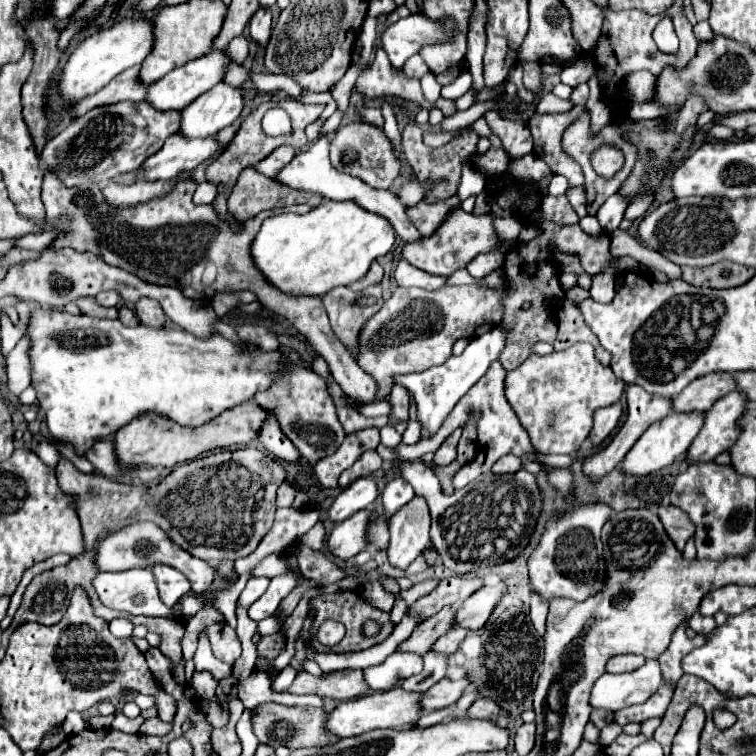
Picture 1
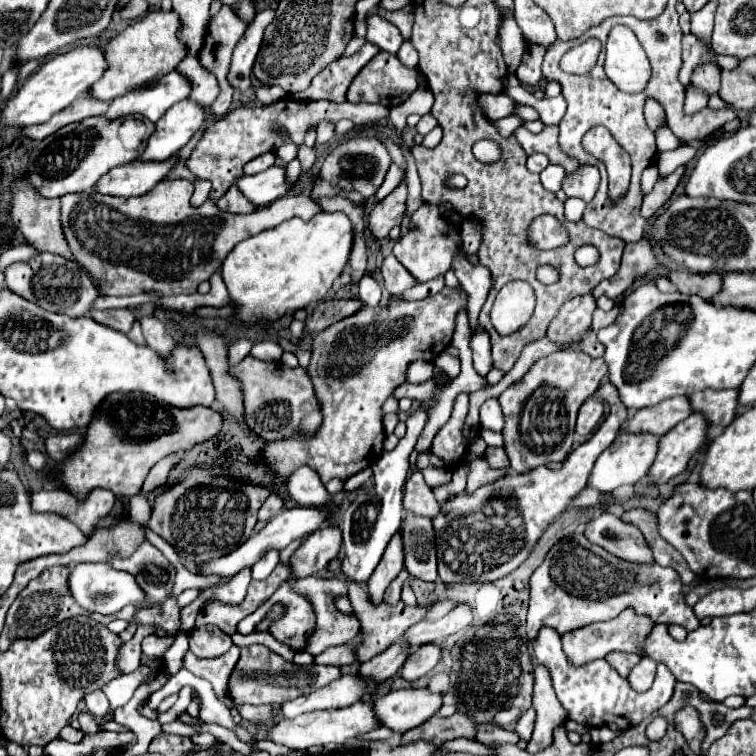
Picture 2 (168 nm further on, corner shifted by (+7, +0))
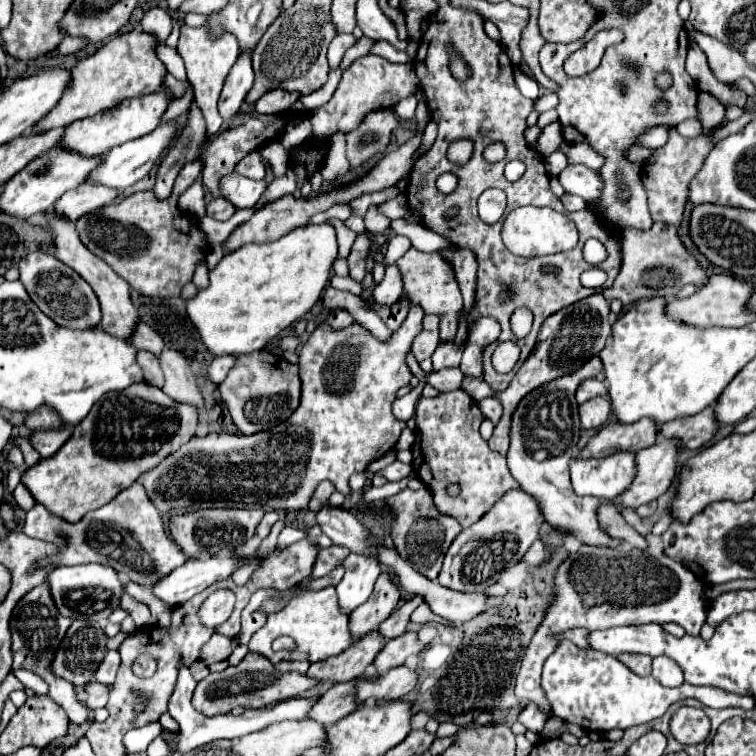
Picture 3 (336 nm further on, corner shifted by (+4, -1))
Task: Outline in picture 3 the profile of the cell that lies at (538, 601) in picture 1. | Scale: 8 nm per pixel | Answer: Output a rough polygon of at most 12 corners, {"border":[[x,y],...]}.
{"border":[[563,639],[543,665],[557,717],[627,729],[695,697],[755,709],[753,697],[663,687],[617,657]]}

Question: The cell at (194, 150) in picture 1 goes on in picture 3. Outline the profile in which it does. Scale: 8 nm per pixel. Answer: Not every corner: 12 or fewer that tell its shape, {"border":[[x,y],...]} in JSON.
{"border":[[83,183],[67,191],[55,213],[77,221],[79,215],[121,199],[107,185]]}

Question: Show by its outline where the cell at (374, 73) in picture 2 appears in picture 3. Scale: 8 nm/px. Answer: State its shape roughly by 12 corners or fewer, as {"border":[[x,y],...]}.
{"border":[[377,55],[343,71],[309,111],[313,135],[361,125],[419,91],[411,63]]}

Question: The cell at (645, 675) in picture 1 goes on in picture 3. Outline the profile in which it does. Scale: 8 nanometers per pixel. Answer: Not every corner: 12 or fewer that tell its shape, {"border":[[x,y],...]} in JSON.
{"border":[[655,657],[651,675],[661,685],[679,687],[683,671],[669,657]]}

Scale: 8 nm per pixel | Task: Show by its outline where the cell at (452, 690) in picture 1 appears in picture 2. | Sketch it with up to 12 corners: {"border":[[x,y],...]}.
{"border":[[428,688],[372,700],[380,726],[396,734],[424,724],[442,706]]}

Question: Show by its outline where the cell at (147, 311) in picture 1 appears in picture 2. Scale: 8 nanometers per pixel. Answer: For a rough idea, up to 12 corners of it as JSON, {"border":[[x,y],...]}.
{"border":[[152,316],[140,318],[152,350],[168,358],[176,346],[164,324]]}

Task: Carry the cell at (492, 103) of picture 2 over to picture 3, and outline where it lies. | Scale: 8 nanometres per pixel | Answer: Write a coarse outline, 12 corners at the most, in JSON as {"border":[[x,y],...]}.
{"border":[[547,91],[533,103],[533,111],[545,113],[559,103],[557,93]]}

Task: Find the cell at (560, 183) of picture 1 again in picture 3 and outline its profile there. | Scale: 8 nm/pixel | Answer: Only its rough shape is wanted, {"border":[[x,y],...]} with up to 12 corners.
{"border":[[555,151],[545,157],[549,177],[557,177],[567,159]]}

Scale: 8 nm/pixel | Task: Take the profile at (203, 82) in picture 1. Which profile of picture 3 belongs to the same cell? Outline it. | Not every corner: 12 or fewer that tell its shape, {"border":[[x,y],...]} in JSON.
{"border":[[167,87],[73,121],[61,143],[107,153],[161,123]]}

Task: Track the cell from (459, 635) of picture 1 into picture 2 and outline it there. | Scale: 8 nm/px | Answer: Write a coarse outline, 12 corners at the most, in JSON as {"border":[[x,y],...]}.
{"border":[[424,644],[408,656],[400,674],[414,680],[432,672],[440,646]]}

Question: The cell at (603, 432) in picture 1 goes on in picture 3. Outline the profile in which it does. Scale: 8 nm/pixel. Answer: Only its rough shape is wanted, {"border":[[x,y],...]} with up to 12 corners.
{"border":[[589,399],[579,405],[583,429],[607,421],[609,399]]}

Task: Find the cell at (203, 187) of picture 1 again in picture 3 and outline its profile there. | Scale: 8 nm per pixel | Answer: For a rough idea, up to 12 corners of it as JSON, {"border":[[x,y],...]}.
{"border":[[199,181],[179,197],[179,209],[189,217],[207,215]]}

